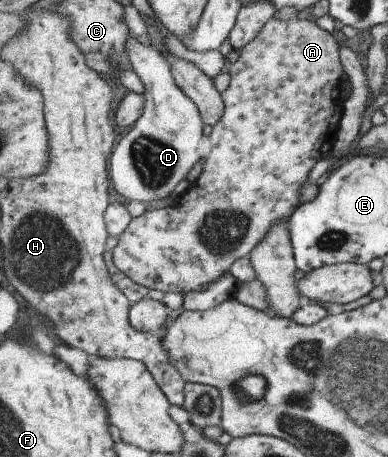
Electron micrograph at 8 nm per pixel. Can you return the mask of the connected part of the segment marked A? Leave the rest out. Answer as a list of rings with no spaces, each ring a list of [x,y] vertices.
[[[272,17],[260,31],[260,34],[249,45],[241,50],[242,56],[235,64],[229,68],[231,75],[230,84],[222,92],[222,98],[226,105],[223,119],[212,128],[209,136],[212,148],[209,155],[205,158],[201,177],[188,191],[182,191],[177,203],[172,206],[151,209],[146,214],[133,218],[129,227],[122,236],[118,238],[118,244],[109,254],[112,267],[128,275],[135,283],[157,289],[163,293],[177,291],[181,294],[188,294],[190,291],[206,288],[210,283],[217,281],[225,272],[232,272],[231,269],[237,260],[242,257],[249,257],[255,246],[267,235],[272,223],[278,219],[291,221],[294,211],[299,207],[299,190],[304,183],[311,182],[310,173],[317,165],[318,161],[323,160],[334,151],[334,145],[338,140],[338,129],[340,119],[344,113],[344,100],[342,98],[342,87],[347,78],[344,65],[340,54],[340,43],[335,39],[334,34],[319,27],[315,21],[309,19],[292,18],[279,20]]]

